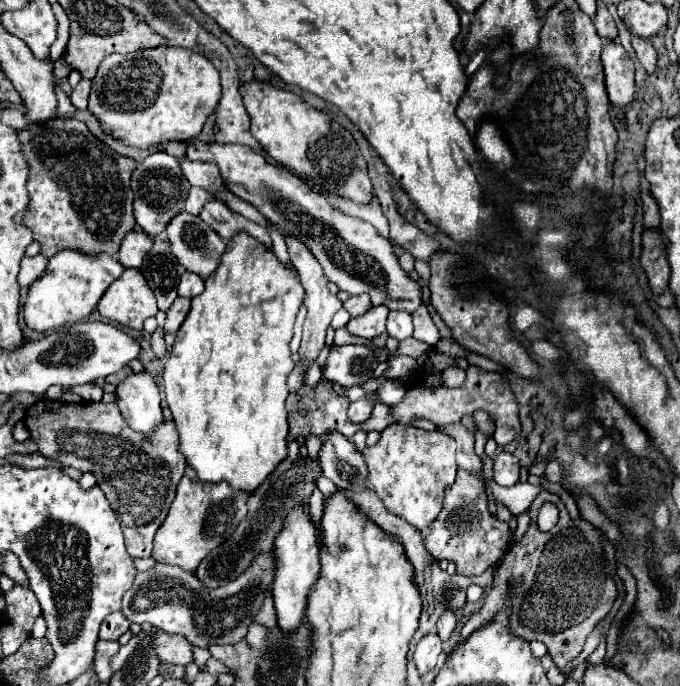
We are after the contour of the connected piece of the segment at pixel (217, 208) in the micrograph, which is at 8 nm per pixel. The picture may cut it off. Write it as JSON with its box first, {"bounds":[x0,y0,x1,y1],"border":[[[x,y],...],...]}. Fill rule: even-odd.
{"bounds":[200,202,272,250],"border":[[[208,202],[202,208],[200,218],[224,240],[232,240],[238,232],[246,232],[252,238],[256,238],[260,244],[264,244],[268,250],[272,250],[272,238],[270,238],[268,230],[258,226],[256,222],[236,214],[224,202]]]}

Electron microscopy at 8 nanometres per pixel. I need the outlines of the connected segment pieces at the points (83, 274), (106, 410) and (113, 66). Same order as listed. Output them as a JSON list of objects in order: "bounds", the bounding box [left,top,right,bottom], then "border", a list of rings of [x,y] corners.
[{"bounds":[24,250,124,332],"border":[[[62,250],[54,254],[48,260],[44,274],[30,284],[28,298],[24,302],[24,320],[28,328],[36,332],[48,332],[64,324],[86,320],[90,312],[96,308],[106,288],[116,278],[120,278],[122,272],[124,272],[124,266],[120,266],[120,262],[108,254],[90,256],[78,250]]]},{"bounds":[24,398,186,556],"border":[[[46,398],[30,406],[24,424],[42,456],[60,460],[64,466],[74,466],[82,472],[92,472],[98,478],[98,486],[122,522],[130,556],[150,556],[152,538],[168,514],[186,468],[184,456],[178,452],[178,434],[172,418],[164,418],[152,434],[144,436],[130,430],[116,404],[66,404]]]},{"bounds":[88,46,220,150],"border":[[[156,46],[144,48],[128,54],[108,54],[100,64],[96,76],[92,78],[92,92],[88,110],[100,122],[102,132],[120,140],[126,146],[148,150],[152,146],[170,142],[170,140],[192,140],[202,132],[206,118],[214,112],[220,102],[220,76],[218,70],[202,54],[196,54],[186,48]]]}]

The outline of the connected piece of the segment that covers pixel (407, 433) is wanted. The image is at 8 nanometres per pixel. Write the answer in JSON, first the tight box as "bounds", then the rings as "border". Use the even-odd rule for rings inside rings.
{"bounds":[364,424,456,530],"border":[[[392,424],[388,426],[382,434],[380,440],[374,446],[364,448],[364,460],[368,464],[370,476],[368,482],[372,484],[374,492],[378,494],[378,498],[386,504],[386,508],[404,518],[406,522],[410,522],[412,526],[416,526],[418,530],[424,530],[430,526],[430,522],[440,514],[442,510],[442,500],[444,500],[444,490],[446,486],[450,486],[456,480],[456,442],[434,430],[434,432],[426,432],[414,426],[400,426],[400,424]]]}

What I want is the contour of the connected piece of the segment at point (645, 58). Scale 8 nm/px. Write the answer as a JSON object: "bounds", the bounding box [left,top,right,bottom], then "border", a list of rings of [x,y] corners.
{"bounds":[632,36,658,74],"border":[[[634,36],[632,38],[632,46],[636,50],[636,56],[638,56],[640,64],[646,68],[646,72],[648,74],[656,72],[656,68],[658,68],[658,54],[656,54],[654,46],[650,44],[650,40],[640,38],[640,36]]]}

